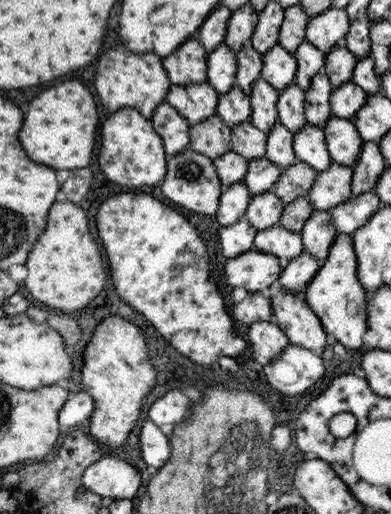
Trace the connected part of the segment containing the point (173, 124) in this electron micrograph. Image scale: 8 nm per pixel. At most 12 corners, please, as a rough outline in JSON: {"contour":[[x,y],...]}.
{"contour":[[166,101],[150,122],[166,158],[188,148],[189,124]]}

